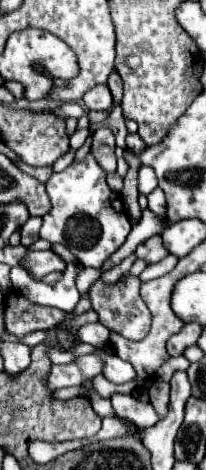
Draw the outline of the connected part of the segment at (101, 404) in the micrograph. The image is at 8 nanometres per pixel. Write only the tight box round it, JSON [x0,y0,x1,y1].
[90,393,116,417]

